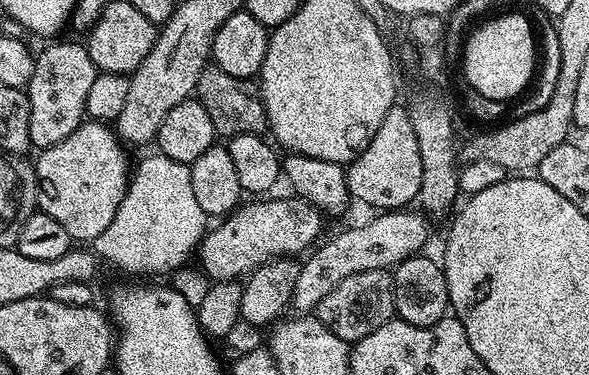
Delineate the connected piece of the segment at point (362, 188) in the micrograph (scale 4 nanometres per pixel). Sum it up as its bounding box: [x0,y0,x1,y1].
[346,106,421,210]

